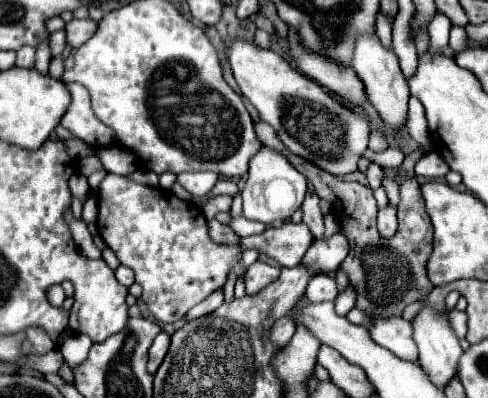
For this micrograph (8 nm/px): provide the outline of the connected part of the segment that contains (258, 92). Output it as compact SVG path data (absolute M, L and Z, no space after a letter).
M241 37L229 45L229 65L241 93L259 111L261 119L277 131L291 153L315 163L331 175L357 171L357 161L369 141L369 125L359 109L343 107L333 95L323 91L321 85L293 69L281 53L261 49Z

